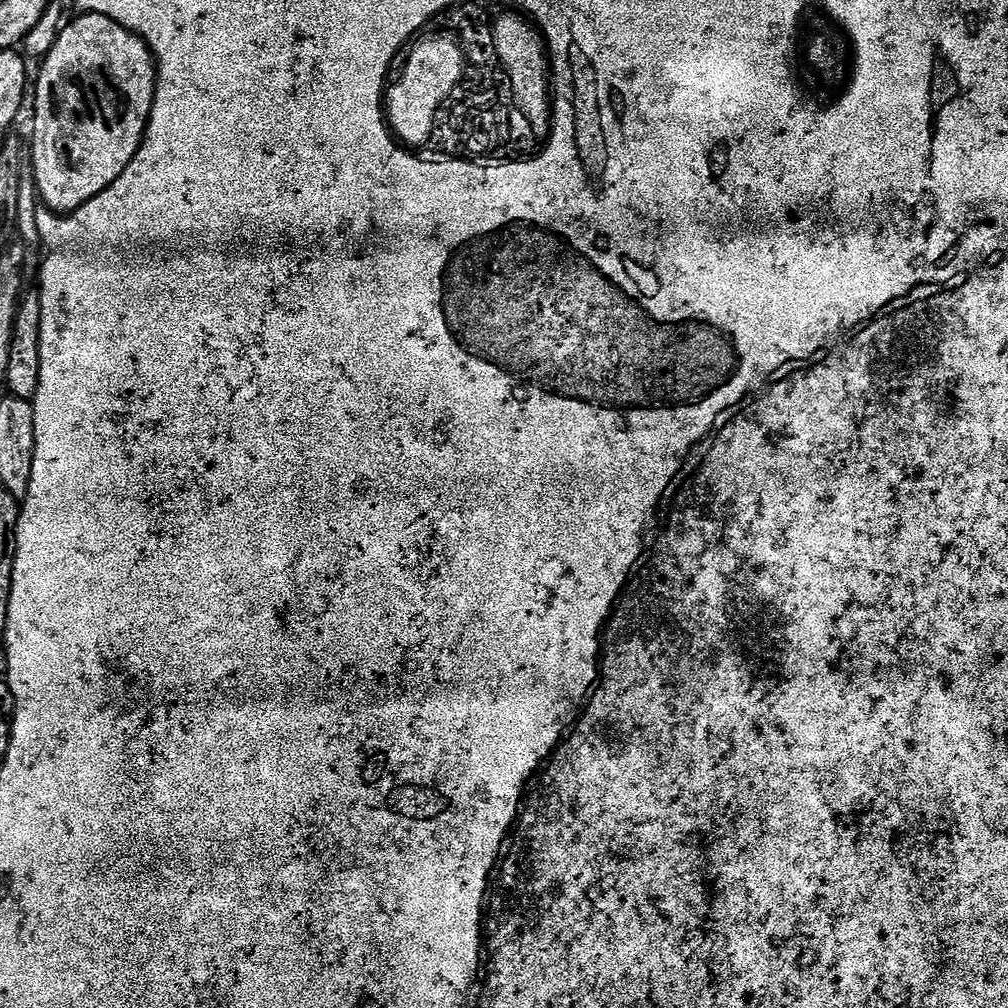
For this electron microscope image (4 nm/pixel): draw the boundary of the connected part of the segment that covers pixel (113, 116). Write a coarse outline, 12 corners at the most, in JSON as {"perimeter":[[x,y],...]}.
{"perimeter":[[69,19],[35,77],[45,209],[130,166],[156,98],[148,43]]}

